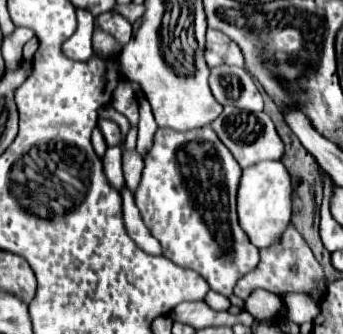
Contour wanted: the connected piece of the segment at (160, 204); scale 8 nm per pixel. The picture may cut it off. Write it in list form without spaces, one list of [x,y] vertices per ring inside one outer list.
[[[210,126],[188,132],[158,128],[154,136],[154,146],[146,156],[144,164],[146,166],[142,172],[142,180],[134,194],[136,206],[150,232],[156,234],[156,238],[160,240],[164,256],[184,268],[198,272],[204,280],[208,280],[214,292],[232,296],[236,282],[258,266],[258,248],[250,244],[248,236],[238,224],[236,214],[236,192],[242,168],[232,158],[232,154],[228,154],[226,146],[220,142],[220,138],[216,138]]]

